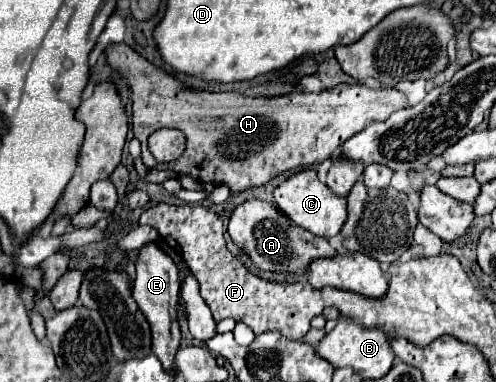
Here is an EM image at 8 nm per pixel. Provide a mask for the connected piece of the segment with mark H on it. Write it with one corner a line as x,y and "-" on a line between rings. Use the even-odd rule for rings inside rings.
110,44
110,46
106,48
106,58
108,58
108,64
110,64
112,68
120,70
120,72
128,78
128,84
130,84
130,88
132,88
132,108
134,108
134,112
132,112
132,130
134,130
134,136
142,142
142,162
144,162
148,168
162,168
162,170
168,168
168,170
176,170
178,174
190,174
190,176
194,176
194,178
200,180
200,182
226,184
226,186
230,186
232,194
234,194
234,192
242,192
242,190
246,190
246,188
262,186
262,184
270,182
272,178
276,178
276,176
282,174
282,172
296,170
296,168
306,168
306,166
312,166
312,164
320,164
322,160
330,158
330,156
334,154
334,150
338,150
348,138
352,138
354,134
358,134
368,122
382,122
382,120
386,120
392,112
410,106
406,94
402,94
402,92
396,90
396,88
368,88
368,86
364,86
364,84
340,84
340,86
330,88
330,90
324,90
324,92
320,92
320,94
294,90
294,92
290,92
290,94
286,94
286,96
278,96
278,98
250,98
250,96
242,96
242,94
238,94
238,92
206,92
206,90
190,90
190,92
188,92
174,76
168,76
164,70
156,68
154,64
150,64
148,60
144,60
140,54
136,54
136,52
134,52
132,48
128,48
126,44
-
158,128
178,128
178,130
182,130
182,132
186,134
186,150
184,150
184,154
182,154
174,164
158,164
158,162
154,160
154,156
150,154
150,150
148,150
148,142
146,142
146,140
148,140
148,136
150,136
154,130
158,130

